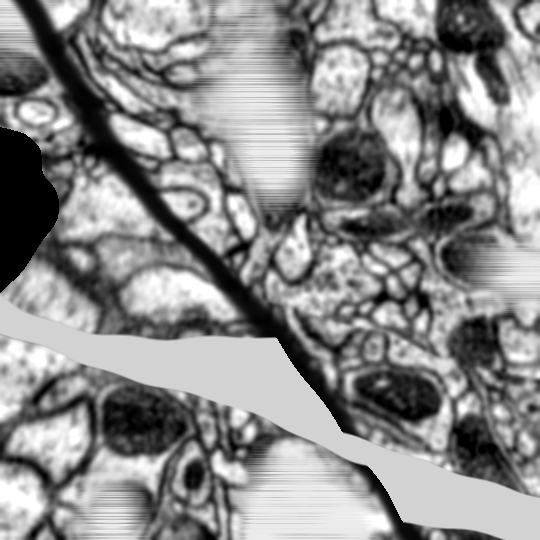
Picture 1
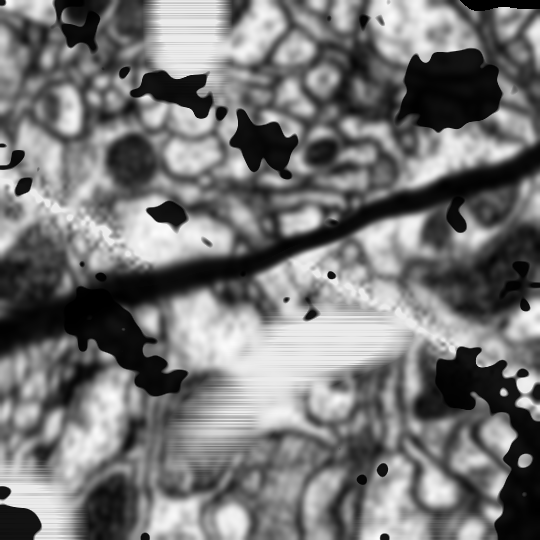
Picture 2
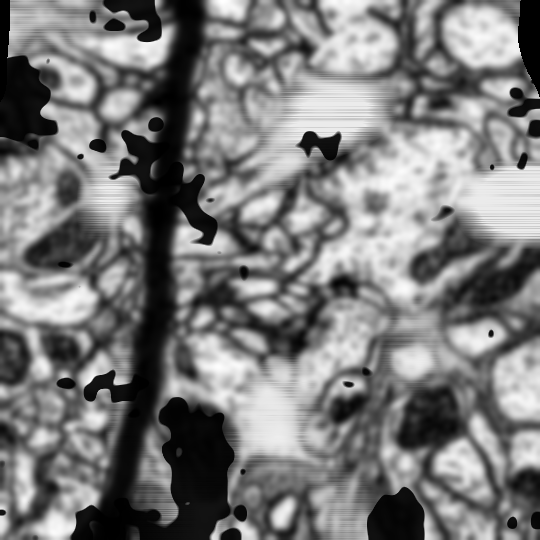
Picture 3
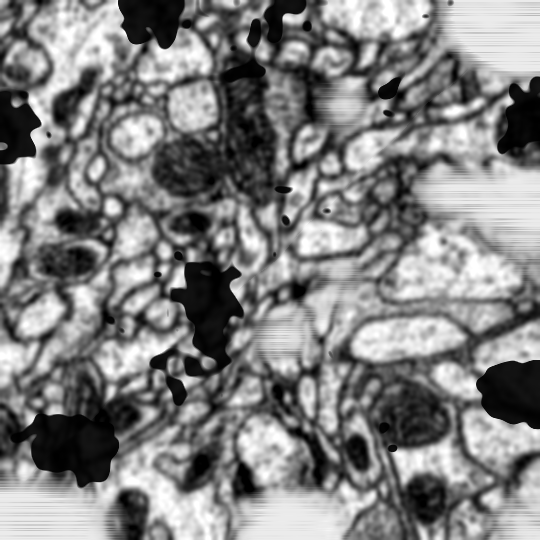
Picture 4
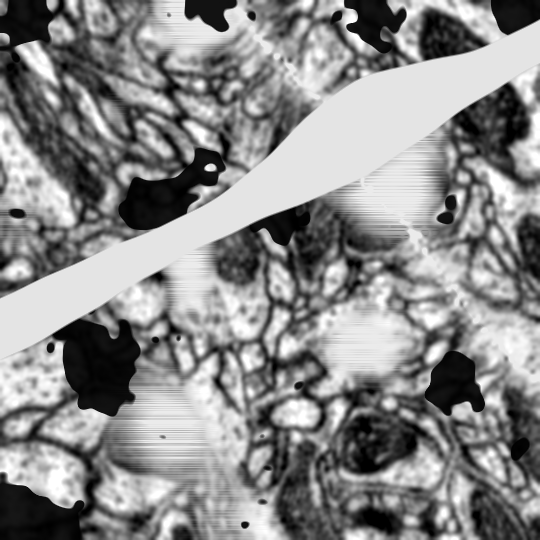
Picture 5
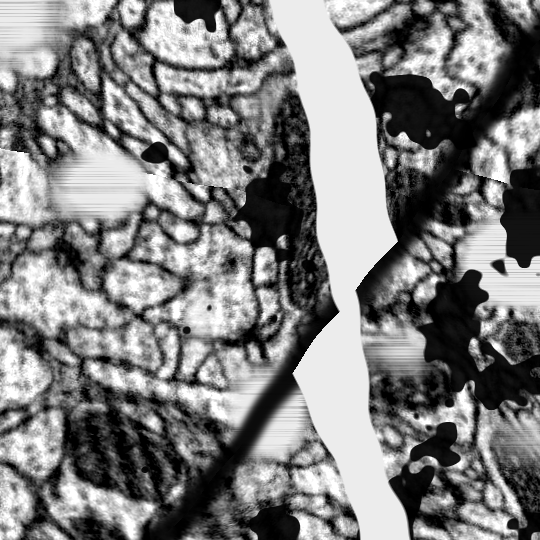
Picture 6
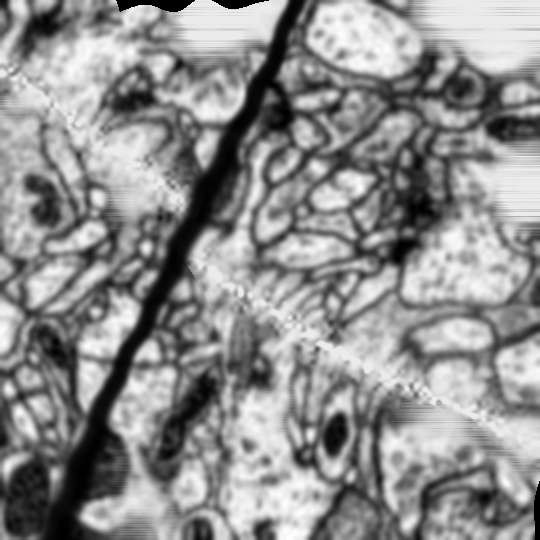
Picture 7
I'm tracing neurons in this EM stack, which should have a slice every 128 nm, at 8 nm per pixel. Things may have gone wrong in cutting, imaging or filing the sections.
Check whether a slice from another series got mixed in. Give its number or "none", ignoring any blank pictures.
none

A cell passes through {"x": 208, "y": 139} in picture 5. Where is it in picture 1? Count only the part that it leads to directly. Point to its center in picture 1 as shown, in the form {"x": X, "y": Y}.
{"x": 134, "y": 105}

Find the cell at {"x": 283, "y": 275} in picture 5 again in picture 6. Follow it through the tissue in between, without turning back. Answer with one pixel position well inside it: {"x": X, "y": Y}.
{"x": 266, "y": 260}

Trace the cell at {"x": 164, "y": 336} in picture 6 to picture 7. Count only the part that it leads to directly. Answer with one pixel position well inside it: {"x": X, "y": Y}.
{"x": 275, "y": 503}

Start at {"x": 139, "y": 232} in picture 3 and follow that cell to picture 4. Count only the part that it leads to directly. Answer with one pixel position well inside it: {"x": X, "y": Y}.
{"x": 112, "y": 208}

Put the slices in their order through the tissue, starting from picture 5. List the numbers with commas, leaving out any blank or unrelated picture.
5, 6, 1, 4, 7, 3, 2

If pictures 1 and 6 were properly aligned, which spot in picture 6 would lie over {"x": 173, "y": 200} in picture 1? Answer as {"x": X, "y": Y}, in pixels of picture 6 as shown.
{"x": 204, "y": 279}

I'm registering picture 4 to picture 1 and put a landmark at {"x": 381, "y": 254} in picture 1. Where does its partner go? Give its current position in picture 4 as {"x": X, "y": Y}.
{"x": 161, "y": 257}

